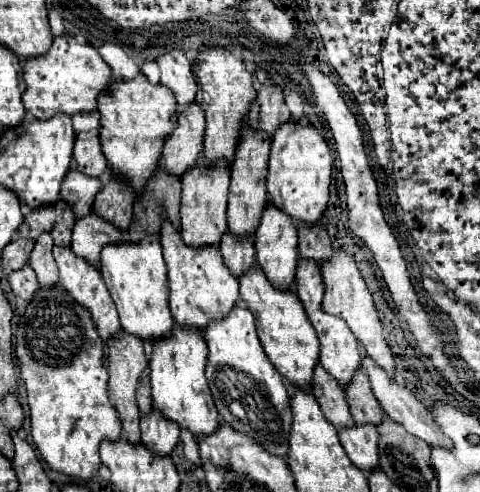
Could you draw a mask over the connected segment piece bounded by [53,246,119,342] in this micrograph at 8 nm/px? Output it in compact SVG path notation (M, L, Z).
M53 246L53 256L55 256L57 266L59 266L59 284L75 298L75 302L89 308L101 340L107 342L109 338L113 338L119 330L119 316L117 316L117 310L115 310L115 302L111 300L107 286L103 284L103 280L99 276L99 270L93 264L89 264L87 260L83 260L81 256L75 256L75 252L71 252L69 248Z

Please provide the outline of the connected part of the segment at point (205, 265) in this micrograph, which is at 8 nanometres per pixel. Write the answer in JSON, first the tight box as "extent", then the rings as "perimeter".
{"extent":[161,218,239,330],"perimeter":[[[169,218],[161,222],[161,244],[163,258],[167,264],[167,284],[169,284],[169,308],[177,324],[195,326],[203,330],[209,320],[225,316],[239,300],[239,284],[237,278],[229,272],[219,246],[199,246],[191,248],[183,242],[181,230],[173,226]]]}

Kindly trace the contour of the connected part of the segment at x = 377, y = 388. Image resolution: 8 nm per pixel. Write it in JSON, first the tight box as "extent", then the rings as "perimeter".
{"extent":[361,356,451,448],"perimeter":[[[363,356],[363,360],[361,360],[361,368],[367,372],[369,382],[371,382],[371,388],[373,388],[373,394],[379,400],[381,408],[385,410],[385,414],[389,418],[393,418],[395,422],[403,424],[407,428],[407,432],[411,432],[413,436],[425,440],[431,446],[447,446],[447,448],[451,448],[451,442],[443,436],[443,432],[439,430],[439,426],[431,418],[431,412],[415,398],[415,394],[407,386],[403,386],[397,380],[393,380],[391,376],[387,376],[387,372],[383,372],[383,368],[379,368],[375,364],[375,360],[367,360],[367,356]]]}

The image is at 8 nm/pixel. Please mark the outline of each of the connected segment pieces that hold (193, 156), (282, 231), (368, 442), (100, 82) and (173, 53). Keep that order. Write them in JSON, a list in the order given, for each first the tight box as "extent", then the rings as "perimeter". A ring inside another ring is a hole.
[{"extent":[161,100,205,176],"perimeter":[[[193,100],[183,112],[177,114],[175,132],[165,140],[161,152],[161,164],[169,174],[183,176],[185,170],[193,168],[203,150],[205,114],[199,102]]]},{"extent":[255,204,297,288],"perimeter":[[[271,204],[265,206],[261,214],[261,224],[255,230],[255,252],[257,262],[263,268],[265,276],[277,286],[277,288],[289,288],[295,278],[295,266],[297,266],[297,226],[279,212],[279,208],[271,208]]]},{"extent":[339,424,377,472],"perimeter":[[[353,424],[339,428],[339,440],[357,468],[365,472],[377,468],[377,428],[373,424]]]},{"extent":[23,34,113,120],"perimeter":[[[71,34],[55,36],[45,56],[33,56],[31,60],[25,60],[23,72],[27,84],[23,92],[25,110],[33,118],[41,120],[55,116],[57,112],[71,116],[75,112],[97,110],[97,96],[107,90],[113,80],[113,72],[101,58],[97,48],[91,44],[79,44]]]},{"extent":[157,48,197,108],"perimeter":[[[173,48],[167,54],[157,58],[157,64],[161,68],[161,84],[173,90],[179,108],[185,108],[197,92],[197,82],[193,78],[191,62],[185,56],[183,50]]]}]

